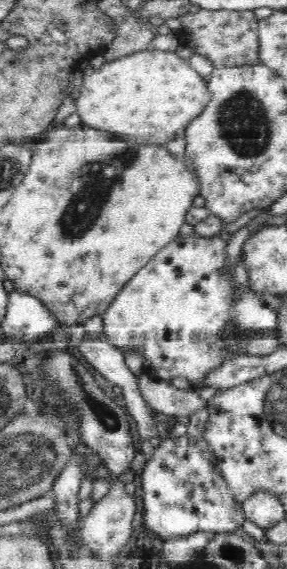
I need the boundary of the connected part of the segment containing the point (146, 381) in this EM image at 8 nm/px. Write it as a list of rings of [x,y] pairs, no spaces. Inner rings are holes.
[[[141,373],[137,376],[139,392],[147,401],[147,404],[157,412],[167,416],[188,416],[191,412],[206,408],[205,400],[202,400],[194,390],[173,387],[167,380],[157,380],[149,374]]]

